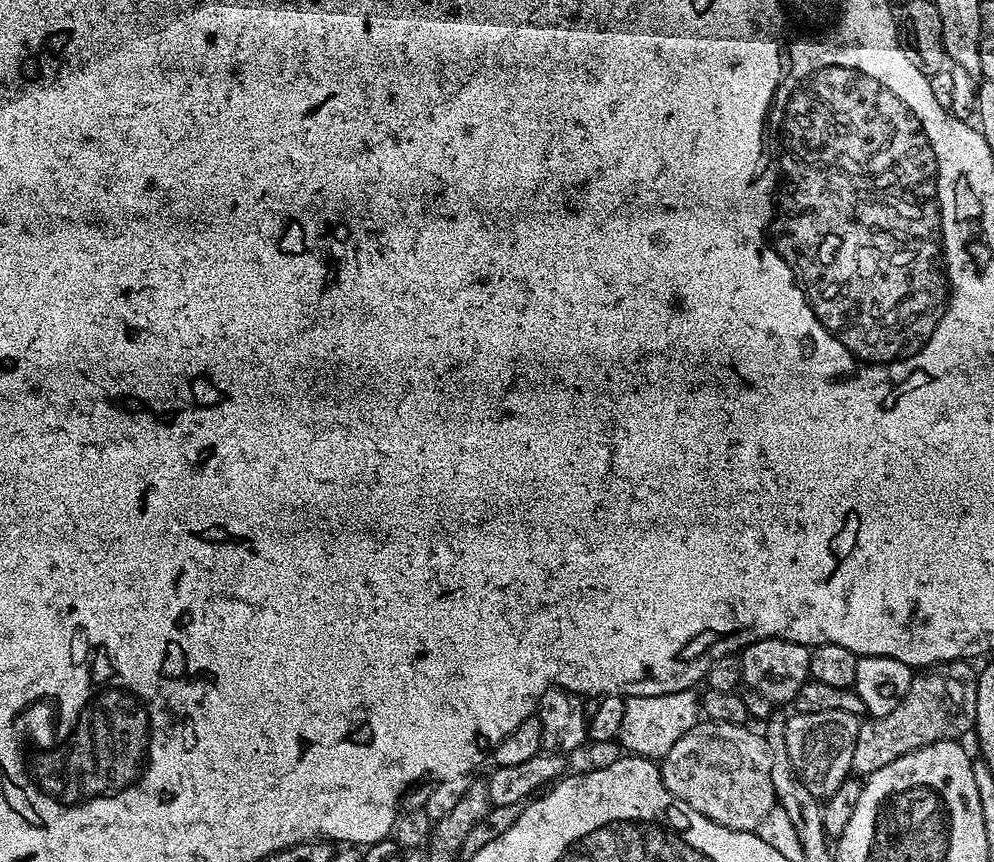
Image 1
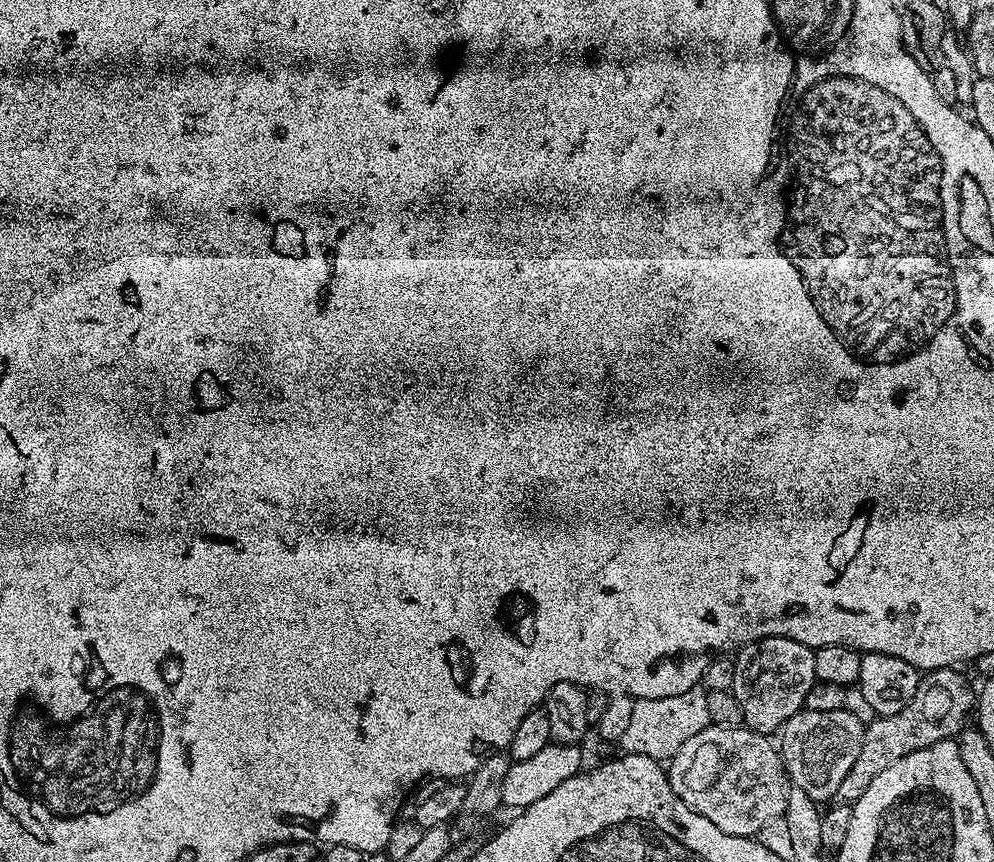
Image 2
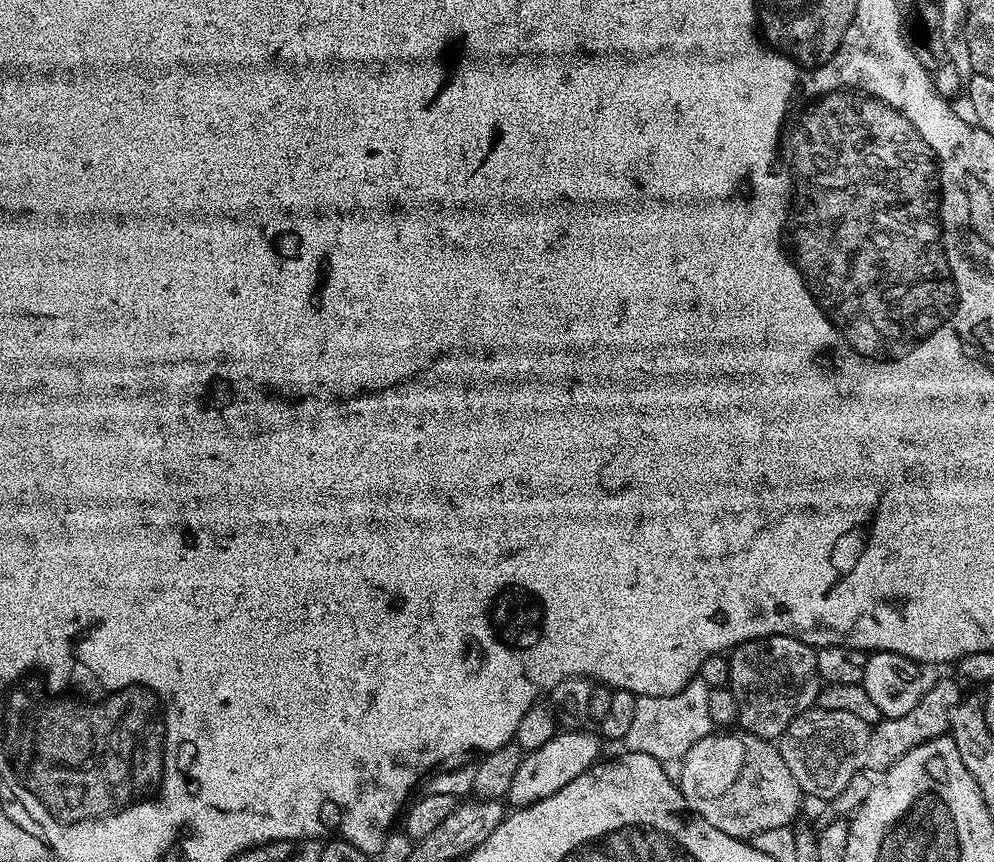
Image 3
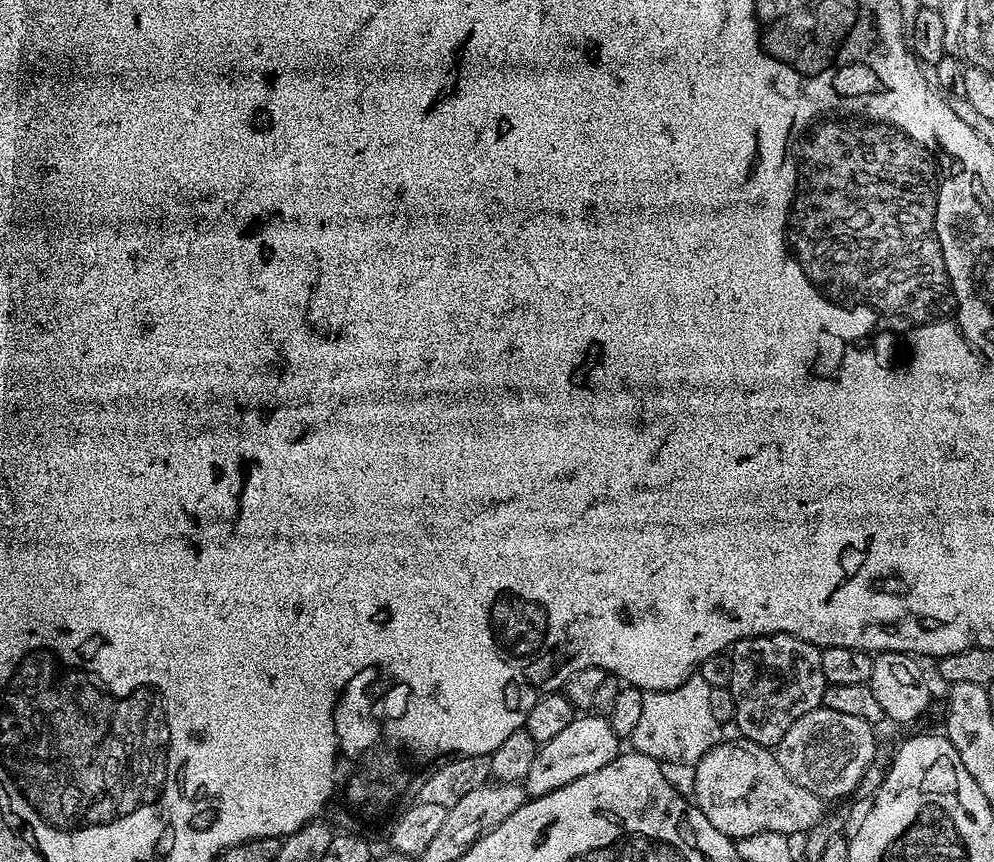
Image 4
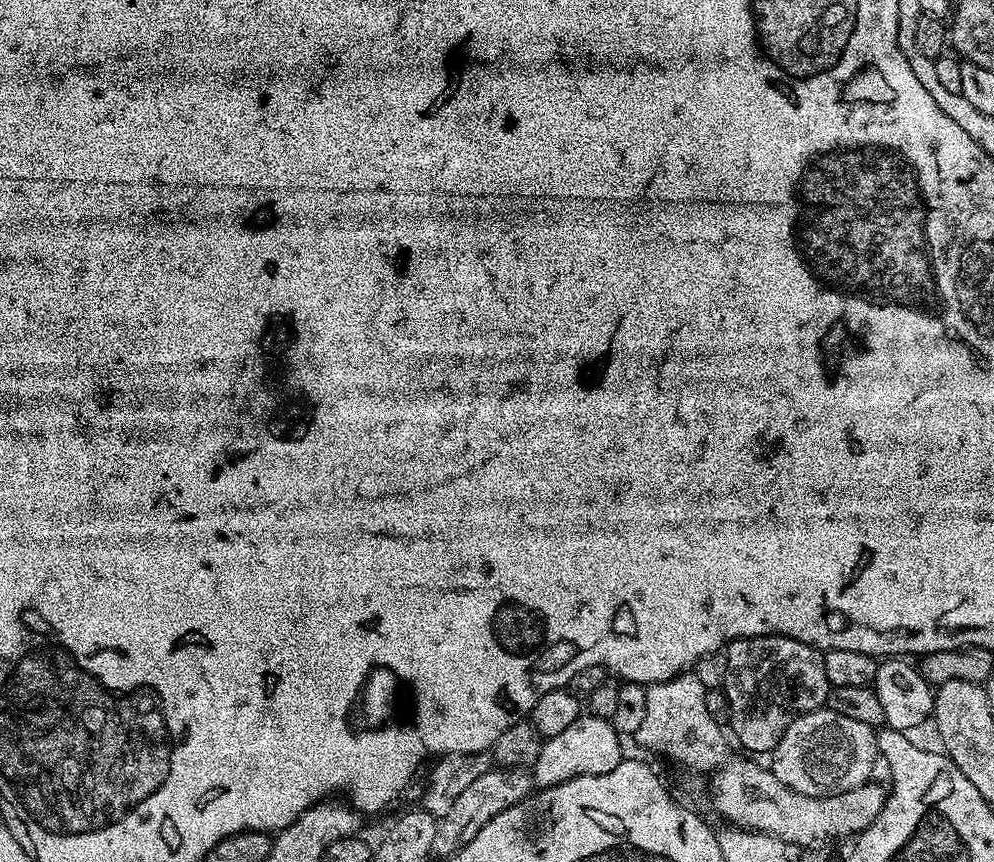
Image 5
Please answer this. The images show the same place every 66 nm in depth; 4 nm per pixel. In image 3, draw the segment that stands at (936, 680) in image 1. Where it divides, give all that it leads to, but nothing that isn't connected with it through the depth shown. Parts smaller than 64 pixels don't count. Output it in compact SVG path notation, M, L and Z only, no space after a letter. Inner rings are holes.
M940 680L933 688L931 685L925 691L924 697L920 699L918 706L914 706L914 710L910 710L910 714L902 714L902 718L884 718L879 724L871 725L862 761L863 770L856 772L854 778L850 778L850 782L846 786L846 790L842 790L842 794L838 794L821 805L822 810L816 818L815 829L817 831L825 829L831 823L847 819L859 810L862 802L866 798L870 798L870 790L874 783L874 776L868 772L883 774L910 750L945 735L950 726L952 712L960 704L961 699L962 693L954 681Z

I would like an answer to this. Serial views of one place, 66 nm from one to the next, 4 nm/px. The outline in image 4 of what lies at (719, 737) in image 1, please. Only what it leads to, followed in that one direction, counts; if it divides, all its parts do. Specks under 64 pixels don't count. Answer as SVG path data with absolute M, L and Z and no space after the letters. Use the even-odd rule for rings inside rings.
M741 739L739 743L719 742L694 765L696 773L692 776L691 795L696 807L702 810L702 814L706 814L714 830L733 838L747 838L763 832L780 832L792 838L795 837L795 832L804 834L821 821L826 808L820 797L806 790L806 786L798 786L798 782L788 777L786 770L782 770L782 766L777 762L773 749L752 744L746 739Z

